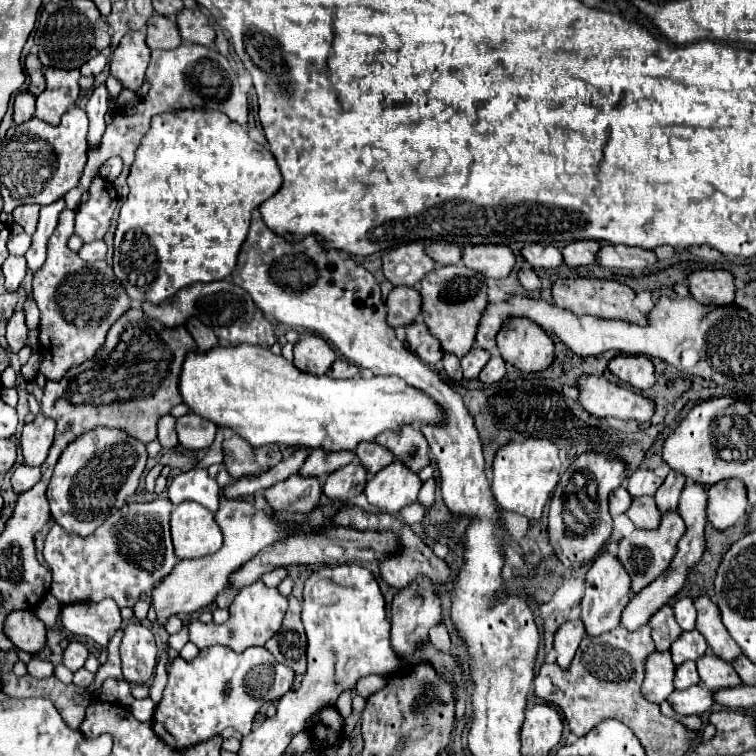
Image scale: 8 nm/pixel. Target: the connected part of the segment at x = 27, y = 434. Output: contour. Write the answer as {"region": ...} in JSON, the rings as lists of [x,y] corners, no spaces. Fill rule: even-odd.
{"region":[[[38,414],[30,424],[24,424],[22,436],[20,436],[20,448],[24,456],[24,464],[28,466],[40,466],[46,456],[48,448],[54,440],[54,420],[46,418],[44,414]]]}

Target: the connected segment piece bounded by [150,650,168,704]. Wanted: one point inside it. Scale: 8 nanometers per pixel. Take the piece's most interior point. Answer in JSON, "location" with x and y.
{"location":[159,684]}

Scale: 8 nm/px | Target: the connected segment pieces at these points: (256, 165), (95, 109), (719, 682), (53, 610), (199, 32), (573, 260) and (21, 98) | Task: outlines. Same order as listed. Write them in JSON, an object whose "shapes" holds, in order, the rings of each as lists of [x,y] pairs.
{"shapes":[[[[178,110],[158,114],[148,134],[136,150],[136,160],[128,174],[128,198],[120,208],[114,238],[114,274],[122,280],[128,296],[160,304],[174,296],[178,288],[194,282],[214,282],[226,278],[236,264],[238,250],[246,238],[252,210],[278,192],[282,176],[274,156],[254,142],[242,126],[222,112]]],[[[98,86],[88,104],[86,104],[86,114],[88,114],[88,120],[90,120],[90,128],[88,128],[88,150],[94,150],[100,140],[102,140],[102,134],[104,134],[104,114],[106,114],[106,108],[108,108],[108,92],[106,92],[106,86]]],[[[704,654],[702,658],[696,660],[696,666],[698,666],[700,680],[712,692],[716,692],[720,688],[732,688],[732,686],[740,684],[738,674],[734,672],[732,664],[714,656],[714,654]]],[[[46,594],[46,598],[42,600],[42,604],[34,610],[34,614],[36,614],[36,618],[46,626],[46,628],[52,628],[54,624],[56,624],[56,618],[58,618],[58,614],[60,614],[60,604],[58,604],[58,600],[54,600],[54,596],[52,594]]],[[[184,8],[182,12],[178,12],[176,16],[176,24],[178,24],[178,32],[182,36],[184,42],[192,42],[192,44],[202,44],[202,46],[210,46],[216,38],[208,18],[202,14],[200,8],[188,10]]],[[[576,240],[562,248],[562,258],[564,264],[568,266],[586,266],[594,262],[598,250],[600,250],[600,242],[596,240]]],[[[20,92],[14,98],[14,122],[22,124],[34,116],[34,102],[36,98],[30,96],[30,92]]]]}

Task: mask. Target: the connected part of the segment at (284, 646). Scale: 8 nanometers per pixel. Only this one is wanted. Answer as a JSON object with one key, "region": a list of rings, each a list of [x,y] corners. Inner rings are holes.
{"region":[[[288,596],[288,610],[284,614],[280,630],[264,644],[274,658],[290,666],[296,674],[306,672],[306,634],[300,622],[300,602],[294,596]]]}

